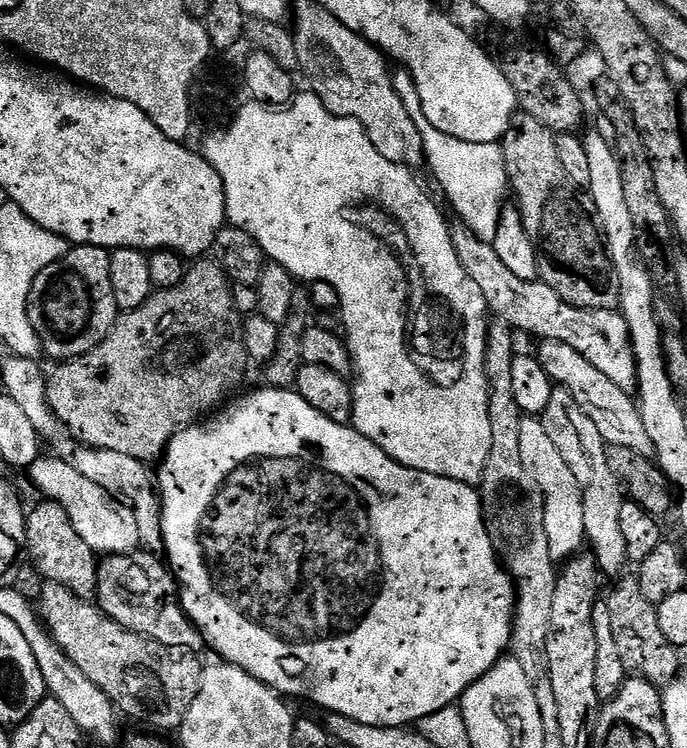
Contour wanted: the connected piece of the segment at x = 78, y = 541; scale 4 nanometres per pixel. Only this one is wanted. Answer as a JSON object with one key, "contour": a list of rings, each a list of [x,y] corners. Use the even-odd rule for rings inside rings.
{"contour":[[[45,499],[40,503],[44,504],[38,505],[33,512],[31,509],[26,516],[27,559],[37,568],[45,581],[66,586],[66,590],[70,590],[78,598],[89,602],[95,601],[98,590],[98,570],[100,569],[97,553],[92,552],[90,546],[82,542],[82,538],[78,538],[78,530],[74,530],[74,522],[70,522],[62,506],[58,506],[50,499]]]}

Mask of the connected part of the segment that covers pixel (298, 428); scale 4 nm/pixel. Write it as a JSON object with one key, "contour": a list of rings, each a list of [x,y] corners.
{"contour":[[[260,386],[257,392],[242,397],[233,408],[227,408],[217,411],[207,422],[194,424],[191,428],[183,428],[168,443],[168,447],[164,449],[162,459],[159,461],[159,464],[161,464],[160,480],[158,476],[158,495],[164,530],[163,551],[168,552],[166,560],[176,578],[180,593],[180,605],[184,607],[184,613],[196,623],[196,629],[204,635],[205,645],[209,649],[213,648],[220,655],[217,657],[221,661],[237,664],[242,670],[246,670],[251,676],[261,680],[266,687],[272,689],[281,697],[301,696],[302,699],[309,700],[310,703],[317,704],[320,708],[325,708],[325,713],[344,715],[346,718],[353,719],[354,722],[364,723],[366,726],[382,728],[412,726],[418,720],[426,718],[427,715],[434,714],[435,711],[455,705],[463,697],[464,692],[472,684],[481,680],[509,651],[512,642],[514,613],[516,611],[516,586],[512,583],[512,577],[508,575],[497,553],[492,533],[486,523],[486,513],[479,491],[473,485],[463,484],[454,478],[414,470],[398,463],[396,460],[391,460],[381,448],[374,446],[374,442],[370,442],[370,438],[366,438],[355,428],[347,424],[330,422],[330,418],[326,418],[326,414],[318,414],[318,410],[314,410],[314,406],[310,406],[310,402],[306,402],[306,398],[299,396],[295,390]]]}

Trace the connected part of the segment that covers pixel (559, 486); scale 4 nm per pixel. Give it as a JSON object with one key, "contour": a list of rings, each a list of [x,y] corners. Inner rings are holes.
{"contour":[[[522,419],[522,430],[518,430],[518,443],[522,453],[522,466],[526,466],[526,474],[536,483],[536,489],[544,497],[544,517],[546,518],[546,538],[550,538],[550,554],[553,558],[571,558],[585,547],[586,537],[584,534],[584,499],[580,493],[578,482],[574,474],[570,474],[570,466],[566,466],[562,454],[554,446],[550,434],[546,434],[546,426],[543,419]]]}

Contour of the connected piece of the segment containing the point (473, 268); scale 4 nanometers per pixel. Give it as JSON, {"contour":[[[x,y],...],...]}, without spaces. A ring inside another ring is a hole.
{"contour":[[[460,226],[460,229],[457,227],[453,231],[452,241],[454,250],[458,254],[458,262],[462,262],[462,270],[466,270],[466,274],[470,274],[470,278],[474,278],[478,290],[482,290],[482,298],[486,298],[489,313],[495,319],[509,324],[517,333],[529,332],[530,335],[537,336],[537,341],[564,342],[566,346],[578,350],[578,354],[582,354],[582,358],[586,358],[595,368],[602,370],[602,374],[606,374],[606,378],[610,378],[610,382],[622,386],[622,390],[627,392],[635,393],[637,391],[636,359],[632,349],[630,330],[626,326],[626,318],[622,313],[618,310],[586,310],[578,306],[570,306],[570,302],[566,302],[550,285],[517,278],[502,262],[502,258],[498,258],[495,247],[489,241],[474,235],[467,226]]]}

